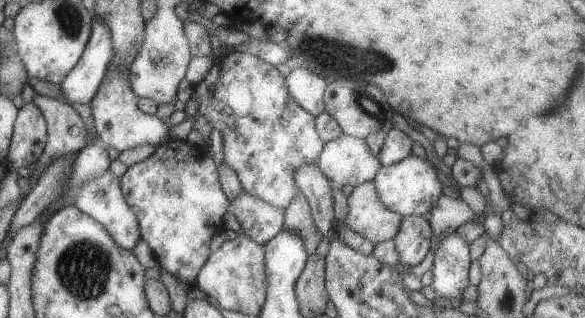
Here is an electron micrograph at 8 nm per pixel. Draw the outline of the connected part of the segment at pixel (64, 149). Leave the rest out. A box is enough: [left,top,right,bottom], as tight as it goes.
[28,94,87,186]

